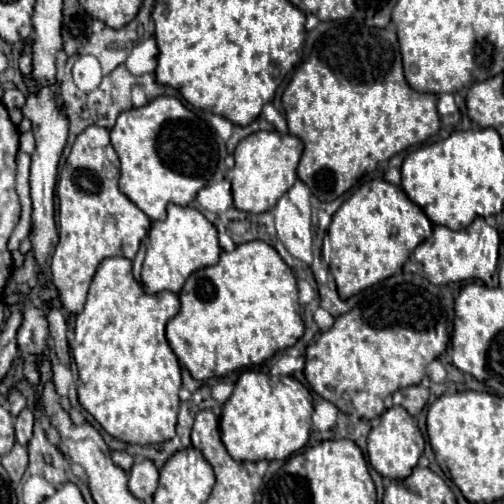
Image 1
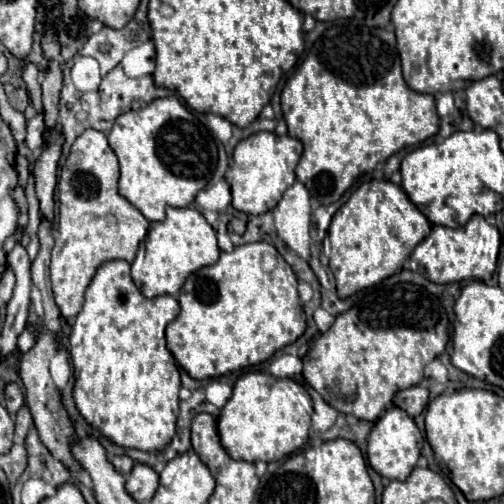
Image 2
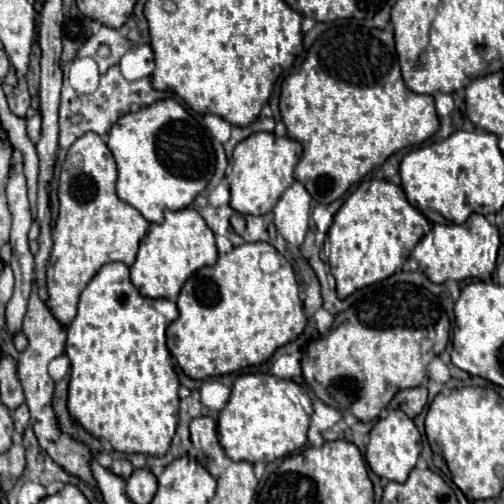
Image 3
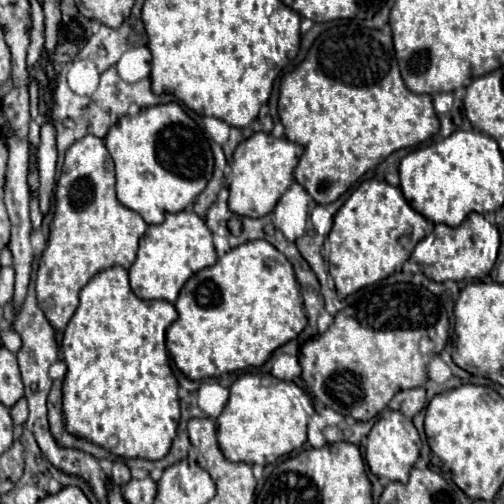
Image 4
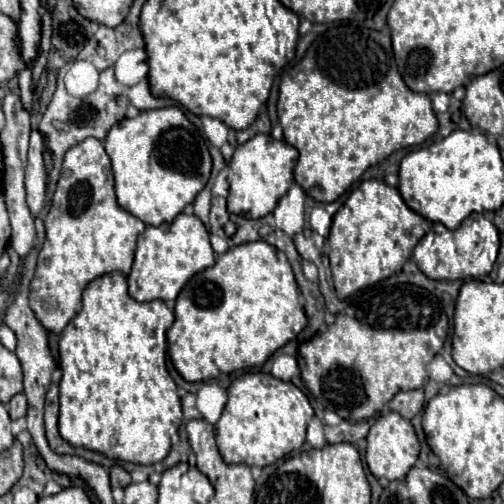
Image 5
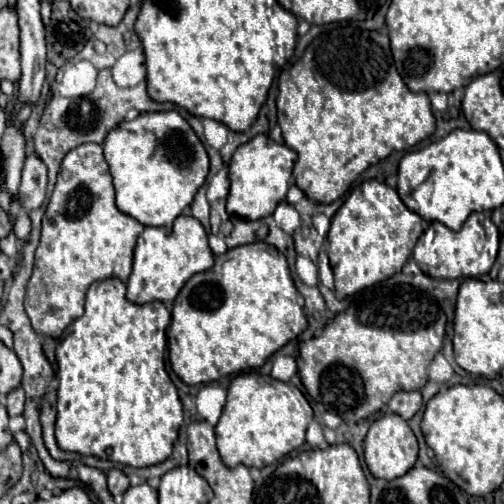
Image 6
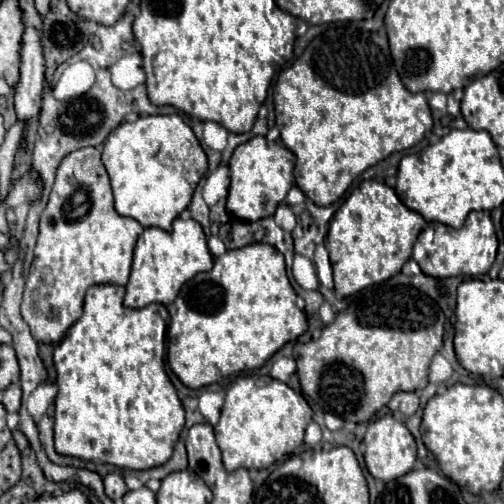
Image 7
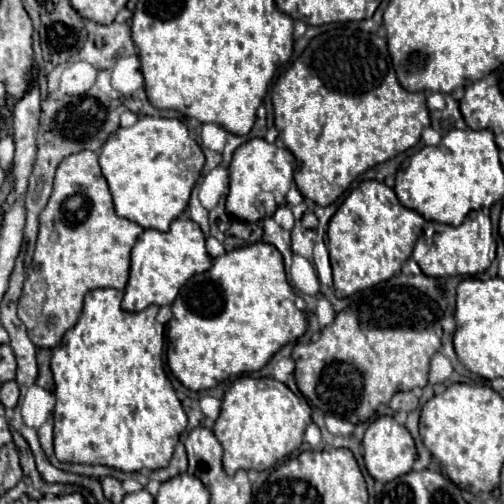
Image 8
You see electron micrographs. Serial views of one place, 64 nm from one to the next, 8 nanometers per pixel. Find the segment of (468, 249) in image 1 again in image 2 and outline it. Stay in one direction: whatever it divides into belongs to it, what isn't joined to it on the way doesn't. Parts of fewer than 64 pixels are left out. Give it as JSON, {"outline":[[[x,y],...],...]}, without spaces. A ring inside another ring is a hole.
{"outline":[[[472,216],[466,226],[446,228],[434,226],[430,236],[424,238],[412,252],[414,260],[424,268],[424,276],[434,284],[462,282],[462,280],[482,280],[488,282],[496,270],[496,258],[500,250],[500,232],[490,226],[482,216]]]}

